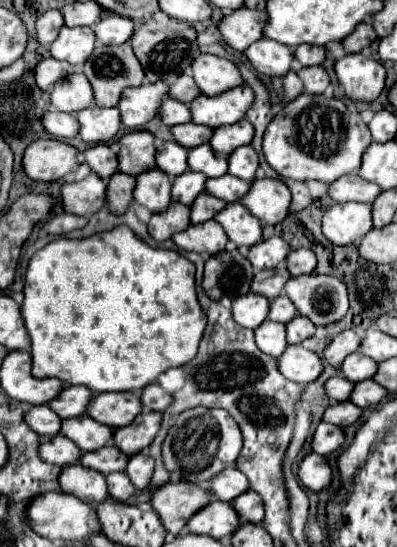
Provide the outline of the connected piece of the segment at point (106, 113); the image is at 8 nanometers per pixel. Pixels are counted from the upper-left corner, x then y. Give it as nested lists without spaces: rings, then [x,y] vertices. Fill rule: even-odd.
[[[88,107],[84,111],[76,113],[80,121],[80,137],[88,145],[108,143],[116,137],[116,133],[122,127],[120,111],[114,109],[102,109],[102,107]]]

